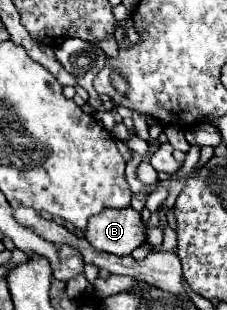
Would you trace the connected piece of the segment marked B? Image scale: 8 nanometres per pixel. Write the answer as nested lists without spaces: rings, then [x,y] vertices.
[[[132,207],[104,209],[102,213],[88,219],[84,237],[88,243],[104,253],[130,255],[136,247],[146,243],[148,227]]]

